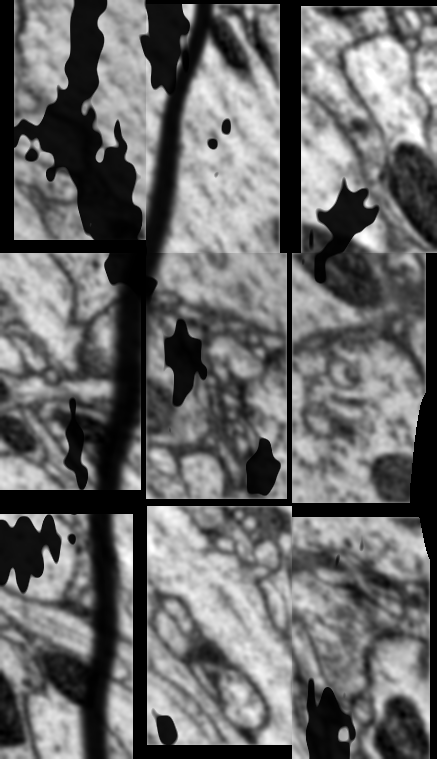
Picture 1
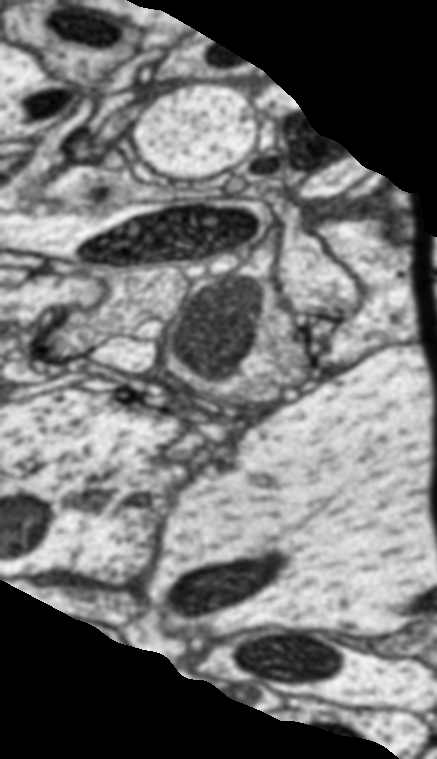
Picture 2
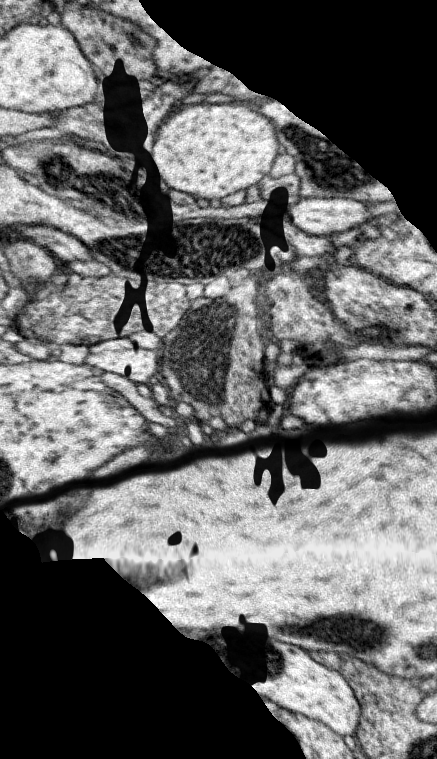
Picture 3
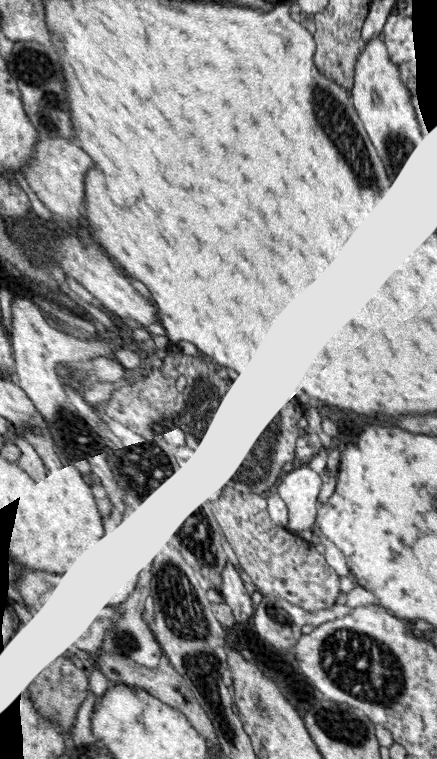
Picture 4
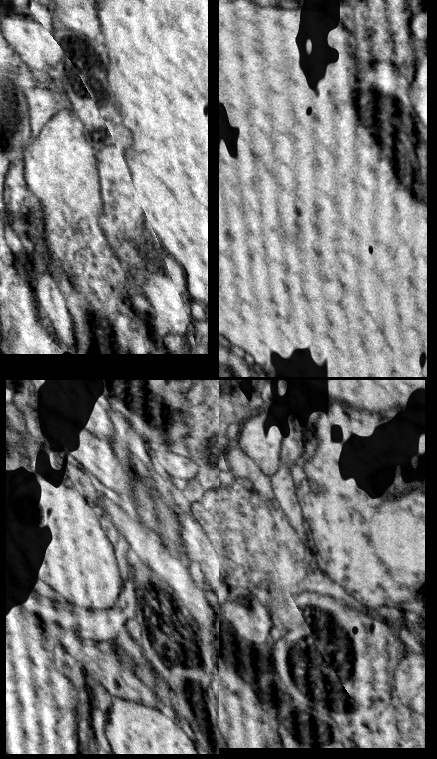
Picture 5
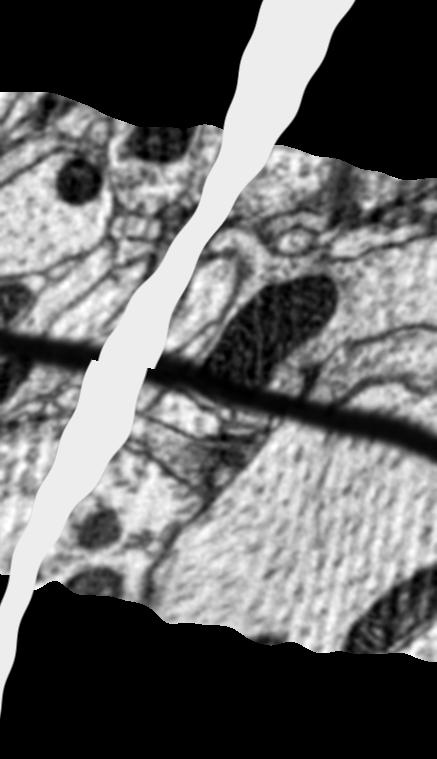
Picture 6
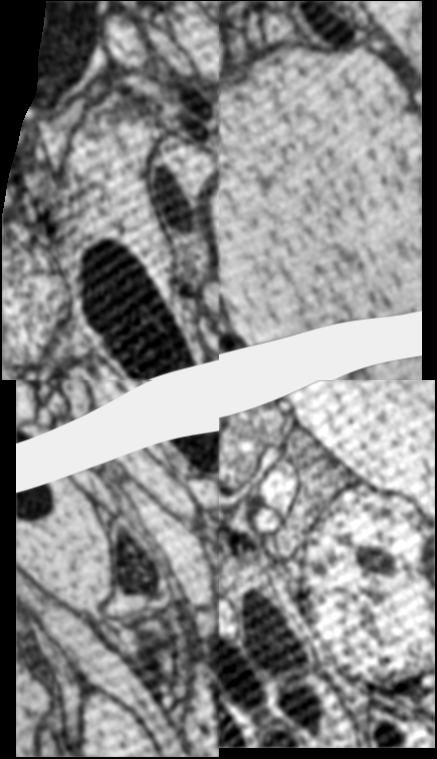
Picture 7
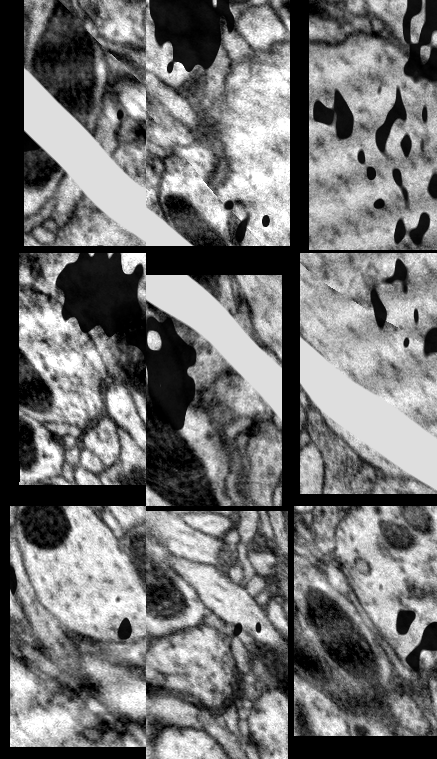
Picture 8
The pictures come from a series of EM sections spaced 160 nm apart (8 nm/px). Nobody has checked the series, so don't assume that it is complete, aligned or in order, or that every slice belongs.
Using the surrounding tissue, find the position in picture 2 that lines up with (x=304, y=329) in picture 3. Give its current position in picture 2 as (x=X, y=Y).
(x=321, y=295)

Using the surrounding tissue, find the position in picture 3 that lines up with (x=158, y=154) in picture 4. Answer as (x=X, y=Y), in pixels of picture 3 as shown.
(x=407, y=462)

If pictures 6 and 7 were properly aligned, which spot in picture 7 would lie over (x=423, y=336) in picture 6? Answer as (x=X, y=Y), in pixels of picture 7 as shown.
(x=151, y=153)

